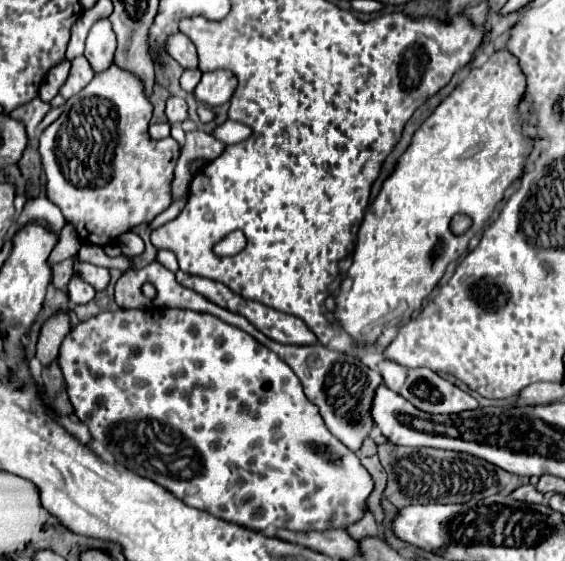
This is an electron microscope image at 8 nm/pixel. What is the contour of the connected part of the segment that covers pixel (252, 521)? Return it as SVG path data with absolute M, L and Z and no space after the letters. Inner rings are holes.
M118 309L118 311L106 311L100 313L88 321L78 323L76 327L70 329L68 337L64 337L58 353L58 365L62 369L64 381L66 381L66 393L70 397L70 403L74 407L74 415L88 425L92 439L106 443L106 447L114 453L116 461L124 465L126 469L134 471L140 477L152 479L154 483L162 485L168 489L172 495L176 495L180 501L184 501L190 507L198 507L202 511L212 513L218 519L238 523L242 527L254 527L254 531L264 531L264 529L292 529L292 531L324 531L330 527L346 527L354 521L358 521L366 509L366 499L372 493L372 477L368 471L362 467L360 459L346 447L342 445L324 425L318 409L306 399L302 385L298 377L292 373L288 365L280 357L276 357L268 347L262 347L256 339L252 339L248 333L240 331L238 327L232 327L224 321L220 321L214 315L206 313L196 313L188 309ZM148 421L158 421L164 429L164 435L168 441L180 443L176 451L158 451L154 443L140 433L140 425ZM188 457L188 475L180 473L186 463L182 461Z

